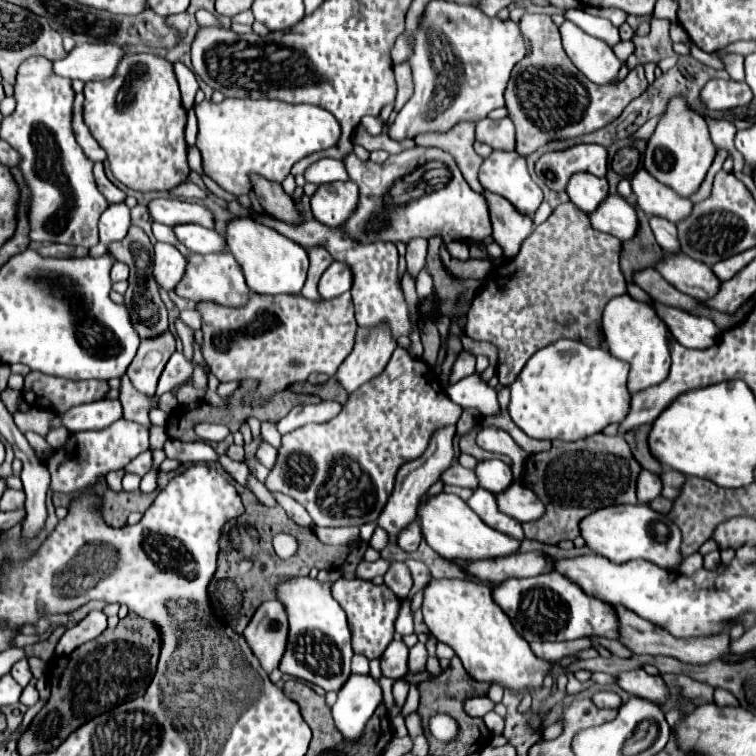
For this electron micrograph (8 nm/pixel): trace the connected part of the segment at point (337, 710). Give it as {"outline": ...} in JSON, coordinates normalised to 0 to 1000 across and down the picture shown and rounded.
{"outline":[[[464,892],[448,913],[446,929],[438,937],[440,955],[456,979],[472,981],[483,971],[483,960],[501,934],[507,918],[491,894]]]}

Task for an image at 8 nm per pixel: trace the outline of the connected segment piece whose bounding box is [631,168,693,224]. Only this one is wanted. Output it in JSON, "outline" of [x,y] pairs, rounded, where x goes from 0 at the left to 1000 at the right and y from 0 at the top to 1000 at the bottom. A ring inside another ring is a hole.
{"outline":[[[851,222],[835,235],[835,249],[840,257],[843,272],[853,280],[853,286],[872,286],[890,296],[906,291],[917,278],[917,267],[896,259],[888,249],[864,238]]]}

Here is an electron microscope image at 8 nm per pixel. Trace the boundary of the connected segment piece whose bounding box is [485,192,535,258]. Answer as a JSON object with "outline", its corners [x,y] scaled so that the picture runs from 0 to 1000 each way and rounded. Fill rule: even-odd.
{"outline":[[[642,254],[649,296],[652,296],[652,317],[665,328],[668,341],[684,339],[689,323],[705,310],[705,286],[687,280],[673,265],[665,259]]]}

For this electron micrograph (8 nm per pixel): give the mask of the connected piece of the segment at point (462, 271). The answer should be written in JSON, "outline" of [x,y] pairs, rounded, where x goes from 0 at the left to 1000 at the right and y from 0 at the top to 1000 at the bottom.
{"outline":[[[589,323],[583,325],[583,333],[581,333],[581,336],[583,336],[583,344],[586,344],[586,349],[591,352],[591,357],[594,357],[599,365],[610,369],[642,368],[652,353],[644,344],[620,343],[618,345],[610,345],[604,344],[604,341],[597,341],[597,339],[591,336]]]}

